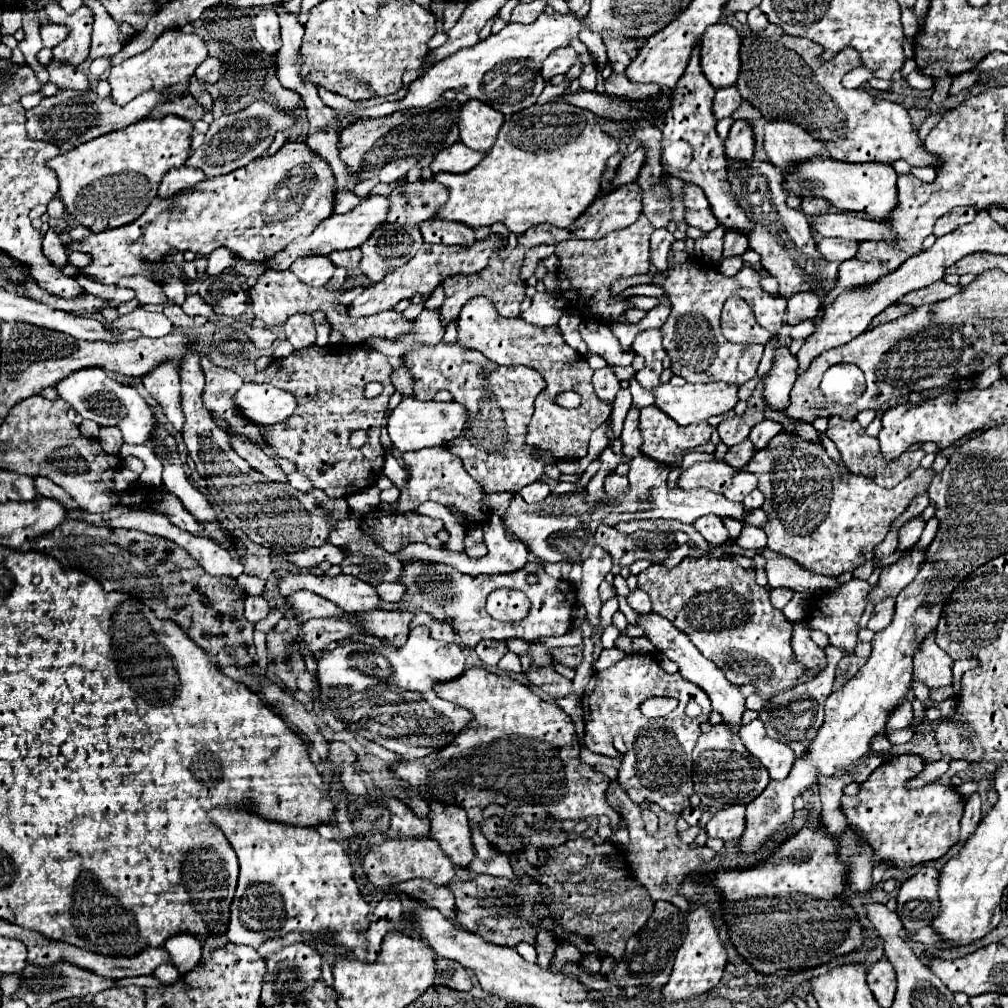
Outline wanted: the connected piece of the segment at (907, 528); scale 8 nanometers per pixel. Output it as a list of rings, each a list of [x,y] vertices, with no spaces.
[[[914,517],[912,521],[908,521],[900,531],[898,531],[898,551],[906,551],[910,549],[918,539],[920,539],[920,533],[924,529],[924,523]]]

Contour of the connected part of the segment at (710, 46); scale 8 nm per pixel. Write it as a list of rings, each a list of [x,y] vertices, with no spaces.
[[[716,23],[708,29],[708,41],[700,47],[700,67],[714,89],[730,87],[740,71],[740,35],[728,23]]]

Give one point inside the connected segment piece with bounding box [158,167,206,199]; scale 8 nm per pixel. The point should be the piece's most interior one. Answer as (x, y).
(175, 180)

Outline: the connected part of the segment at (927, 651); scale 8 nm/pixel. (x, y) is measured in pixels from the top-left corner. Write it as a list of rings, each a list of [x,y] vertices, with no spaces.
[[[932,633],[914,655],[914,677],[928,689],[946,687],[952,683],[952,663],[950,655],[936,645]]]

